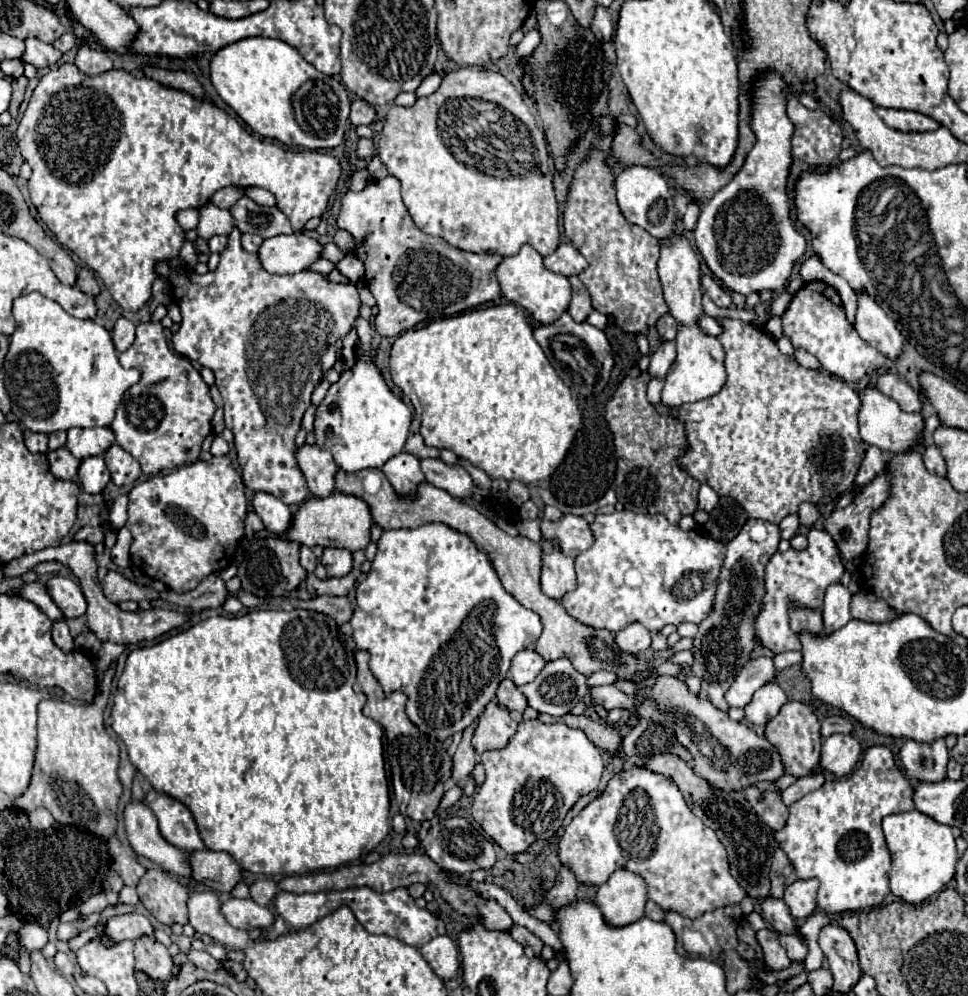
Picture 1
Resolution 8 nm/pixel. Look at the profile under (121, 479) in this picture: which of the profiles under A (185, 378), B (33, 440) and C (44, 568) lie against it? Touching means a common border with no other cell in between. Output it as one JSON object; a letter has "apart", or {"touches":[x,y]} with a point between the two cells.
{"A":{"touches":[130,454]},"B":"apart","C":"apart"}

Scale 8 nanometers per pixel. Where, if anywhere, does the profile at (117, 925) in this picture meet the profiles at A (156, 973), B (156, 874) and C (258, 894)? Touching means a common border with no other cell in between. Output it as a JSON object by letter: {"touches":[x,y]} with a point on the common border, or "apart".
{"A":{"touches":[143,935]},"B":{"touches":[148,915]},"C":"apart"}

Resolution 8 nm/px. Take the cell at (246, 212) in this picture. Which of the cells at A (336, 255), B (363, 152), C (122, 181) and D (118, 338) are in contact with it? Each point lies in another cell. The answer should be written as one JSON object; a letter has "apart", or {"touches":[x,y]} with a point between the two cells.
{"A":"apart","B":"apart","C":{"touches":[285,215]},"D":"apart"}

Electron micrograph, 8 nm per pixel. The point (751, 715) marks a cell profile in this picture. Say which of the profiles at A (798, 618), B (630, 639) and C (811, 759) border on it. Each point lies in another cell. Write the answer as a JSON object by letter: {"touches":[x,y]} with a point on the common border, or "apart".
{"A":"apart","B":"apart","C":{"touches":[776,713]}}

